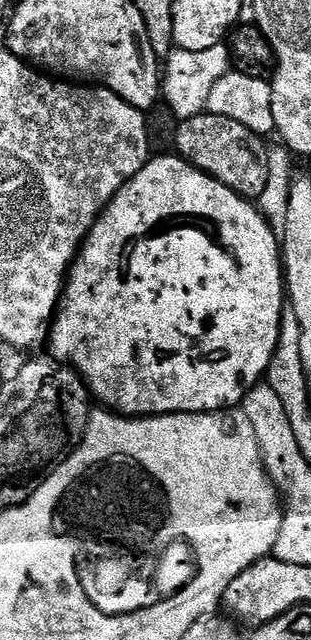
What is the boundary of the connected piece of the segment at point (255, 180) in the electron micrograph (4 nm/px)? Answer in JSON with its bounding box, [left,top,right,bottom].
[174,111,270,199]

